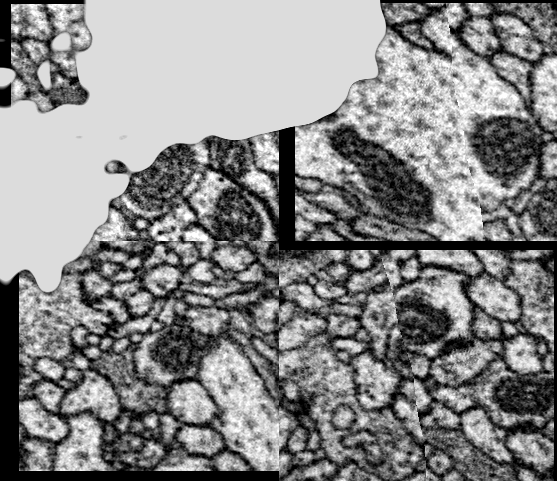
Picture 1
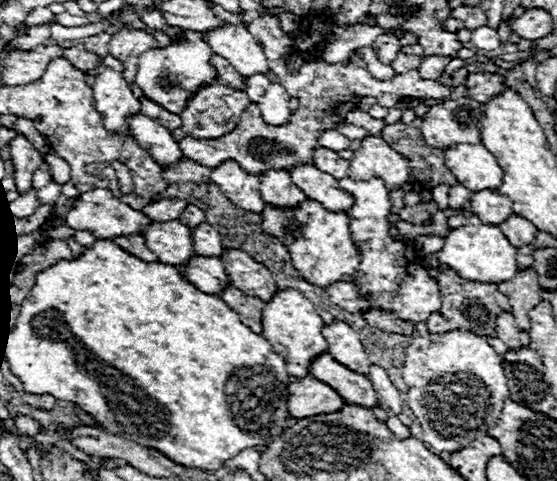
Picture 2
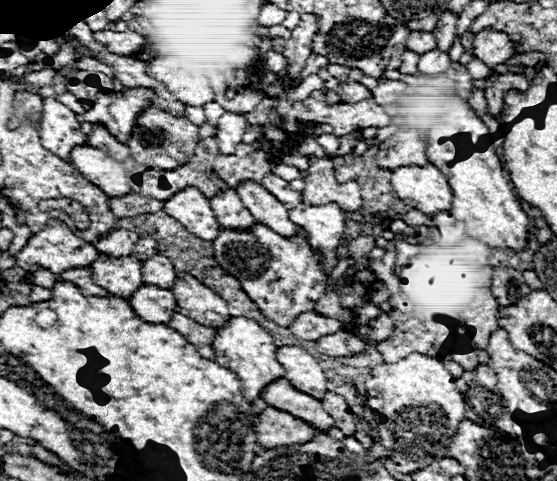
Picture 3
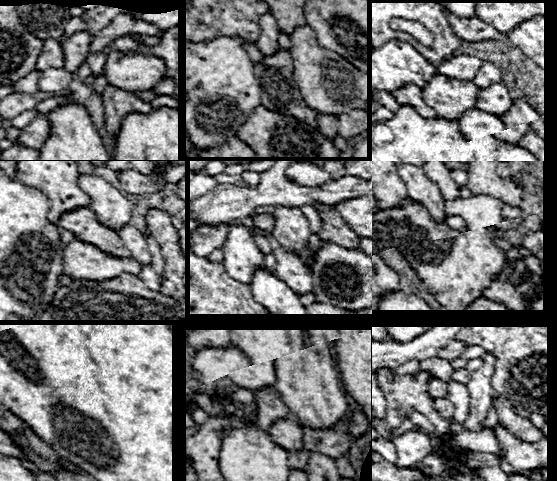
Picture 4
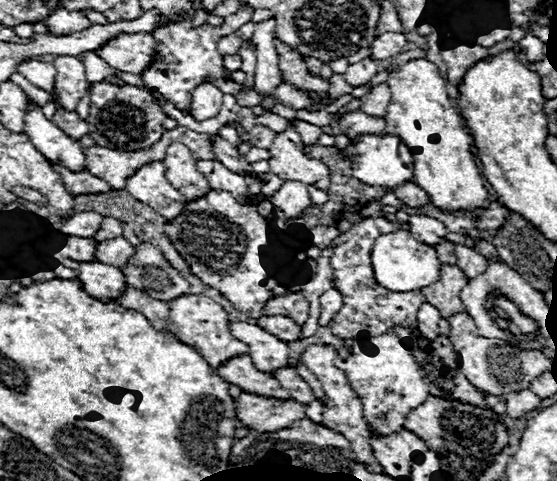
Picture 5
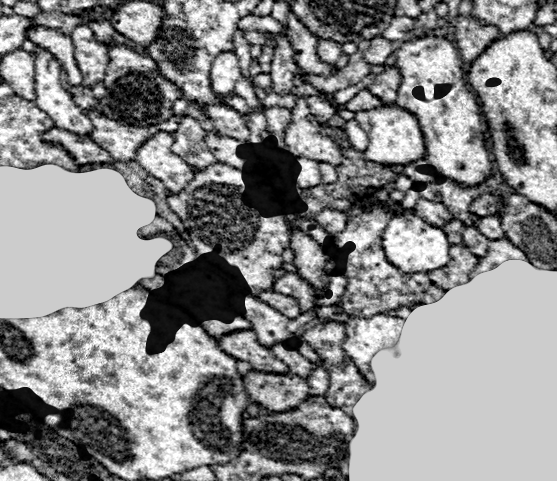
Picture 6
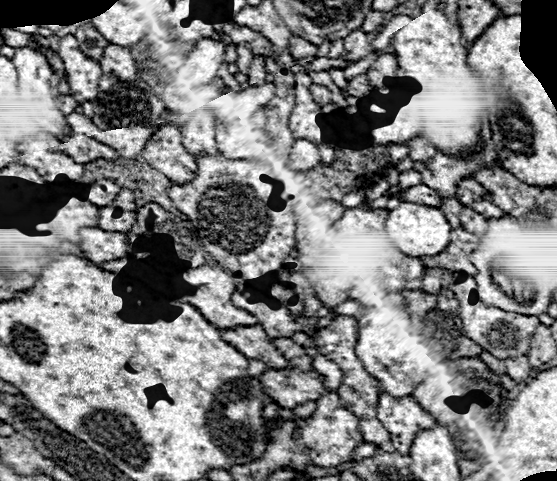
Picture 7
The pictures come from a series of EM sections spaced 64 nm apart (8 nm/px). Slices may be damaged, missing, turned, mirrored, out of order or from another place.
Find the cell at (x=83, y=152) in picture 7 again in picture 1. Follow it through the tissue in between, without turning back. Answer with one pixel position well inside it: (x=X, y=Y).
(x=440, y=416)

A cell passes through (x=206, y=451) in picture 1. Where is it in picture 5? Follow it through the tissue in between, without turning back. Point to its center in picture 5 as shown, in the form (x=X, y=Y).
(x=412, y=195)

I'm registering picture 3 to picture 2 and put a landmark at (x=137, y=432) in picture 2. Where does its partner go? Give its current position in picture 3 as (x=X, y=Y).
(x=100, y=469)

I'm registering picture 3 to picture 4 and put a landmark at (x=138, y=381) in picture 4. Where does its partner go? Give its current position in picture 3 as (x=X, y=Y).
(x=159, y=396)

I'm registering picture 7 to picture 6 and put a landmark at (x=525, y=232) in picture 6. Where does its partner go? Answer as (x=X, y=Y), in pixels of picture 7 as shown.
(x=526, y=219)

